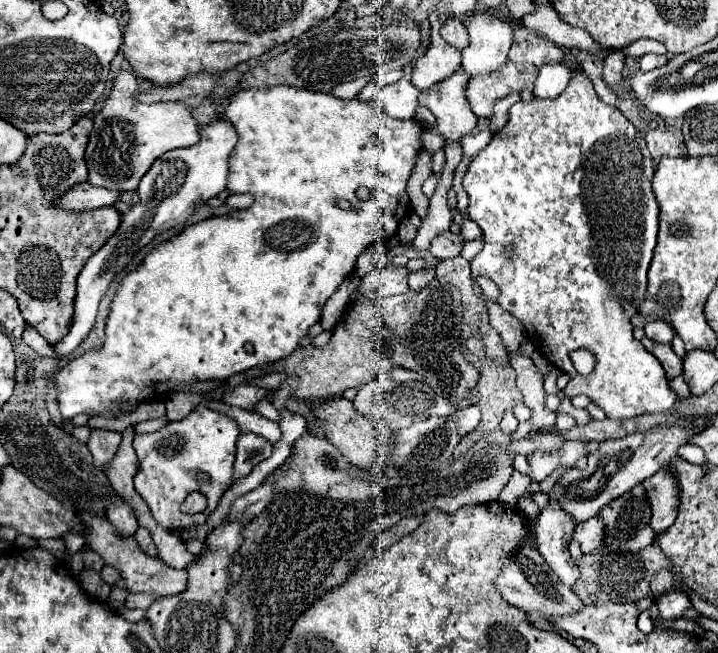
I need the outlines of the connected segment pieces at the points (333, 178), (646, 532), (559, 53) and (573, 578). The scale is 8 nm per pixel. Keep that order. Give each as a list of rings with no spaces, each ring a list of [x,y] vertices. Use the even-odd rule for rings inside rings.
[[[285,84],[237,92],[233,96],[231,104],[227,106],[225,116],[233,122],[233,126],[237,128],[237,134],[239,134],[237,150],[233,150],[233,158],[231,158],[231,166],[229,166],[227,190],[231,194],[251,194],[255,198],[253,206],[247,210],[235,210],[227,216],[215,216],[215,218],[187,226],[183,232],[179,232],[171,240],[155,246],[143,258],[143,262],[121,280],[115,296],[111,300],[111,306],[109,306],[103,348],[85,352],[77,360],[73,360],[65,368],[61,368],[59,374],[55,376],[57,398],[59,398],[61,414],[65,420],[71,420],[83,412],[93,412],[95,416],[117,416],[111,412],[111,404],[117,402],[119,398],[129,402],[127,412],[131,412],[139,402],[155,400],[155,392],[161,388],[173,390],[185,382],[191,384],[191,382],[199,382],[199,380],[225,380],[237,372],[243,372],[243,370],[255,368],[259,364],[269,364],[269,362],[289,356],[297,348],[299,340],[309,332],[309,328],[319,322],[321,308],[329,300],[329,296],[355,270],[357,256],[367,246],[371,246],[375,240],[391,238],[397,232],[399,222],[411,214],[411,204],[409,204],[405,186],[407,186],[409,174],[417,162],[417,154],[423,148],[423,142],[421,142],[423,130],[421,130],[421,126],[417,126],[417,122],[389,118],[389,114],[385,114],[385,110],[381,110],[381,106],[377,106],[373,102],[363,102],[357,98],[343,100],[343,98],[337,98],[331,94],[301,90],[301,88],[293,88],[293,86],[285,86]],[[339,198],[349,200],[355,210],[339,208],[337,206]]]
[[[637,484],[629,494],[623,494],[621,498],[615,498],[613,502],[609,502],[609,506],[605,506],[599,516],[603,518],[605,524],[605,546],[613,548],[613,550],[643,550],[645,546],[653,544],[653,528],[649,526],[651,520],[651,506],[645,494],[643,484]]]
[[[519,26],[519,30],[515,32],[515,38],[513,38],[513,46],[511,46],[507,64],[501,66],[501,70],[497,70],[497,74],[485,74],[481,78],[469,80],[467,100],[471,104],[471,110],[475,112],[477,118],[491,118],[493,106],[497,100],[501,100],[513,92],[521,92],[523,88],[533,90],[541,66],[555,64],[561,60],[563,60],[563,50],[559,46],[553,46],[553,42],[549,42],[549,38],[541,38],[541,34],[533,34],[533,32],[525,30],[525,26]]]
[[[549,502],[535,526],[533,526],[533,536],[535,536],[535,548],[541,552],[549,568],[561,578],[563,584],[573,586],[579,578],[577,566],[571,560],[569,554],[569,542],[573,538],[573,526],[575,522],[557,506],[557,502]]]

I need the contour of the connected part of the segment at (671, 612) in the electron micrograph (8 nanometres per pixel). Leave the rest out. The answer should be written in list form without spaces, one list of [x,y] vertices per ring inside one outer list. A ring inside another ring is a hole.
[[[671,592],[671,594],[663,594],[655,600],[659,612],[661,612],[661,618],[663,620],[675,620],[675,618],[681,618],[685,610],[689,610],[693,604],[689,600],[687,594],[679,594],[679,592]]]

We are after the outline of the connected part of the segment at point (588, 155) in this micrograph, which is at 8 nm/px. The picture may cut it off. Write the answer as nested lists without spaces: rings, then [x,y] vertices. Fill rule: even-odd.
[[[577,70],[577,72],[573,72],[571,82],[561,96],[557,96],[553,100],[535,98],[529,104],[517,102],[509,110],[509,122],[505,124],[505,128],[501,132],[497,132],[493,136],[493,140],[471,160],[471,164],[469,164],[469,168],[463,176],[463,190],[469,196],[467,216],[473,222],[479,224],[479,228],[483,230],[483,240],[485,240],[483,250],[471,260],[473,276],[483,274],[499,286],[497,302],[501,304],[501,308],[511,312],[525,326],[527,340],[533,342],[533,346],[539,348],[539,352],[555,368],[559,368],[561,372],[567,372],[571,376],[571,382],[563,390],[565,398],[573,398],[577,394],[587,394],[591,398],[591,402],[597,404],[605,412],[605,416],[613,418],[613,420],[625,420],[625,418],[633,418],[633,416],[641,416],[641,414],[657,414],[657,412],[673,416],[673,408],[679,402],[679,398],[669,388],[669,380],[665,378],[665,370],[659,364],[659,360],[653,354],[649,354],[639,340],[633,338],[633,326],[629,322],[629,316],[625,314],[627,310],[639,310],[639,304],[645,298],[647,270],[649,270],[649,262],[653,258],[653,248],[655,248],[655,242],[657,242],[659,206],[657,206],[657,198],[651,190],[653,174],[655,174],[655,162],[653,162],[653,158],[647,150],[643,134],[621,114],[621,110],[601,102],[595,88],[593,88],[593,82],[589,80],[589,76],[583,70]],[[507,246],[513,248],[513,256],[505,256],[503,250]],[[579,348],[585,348],[591,354],[595,354],[595,368],[589,376],[577,374],[573,364],[571,364],[569,354],[579,350]]]

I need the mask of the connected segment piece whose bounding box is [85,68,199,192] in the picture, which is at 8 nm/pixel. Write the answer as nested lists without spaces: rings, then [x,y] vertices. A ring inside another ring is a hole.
[[[123,68],[105,106],[93,118],[95,126],[89,134],[89,144],[85,150],[85,162],[89,170],[87,180],[93,186],[103,186],[115,192],[133,192],[137,190],[139,180],[161,154],[199,142],[199,124],[187,106],[181,102],[143,104],[135,98],[135,94],[147,88],[153,88],[153,84]]]

